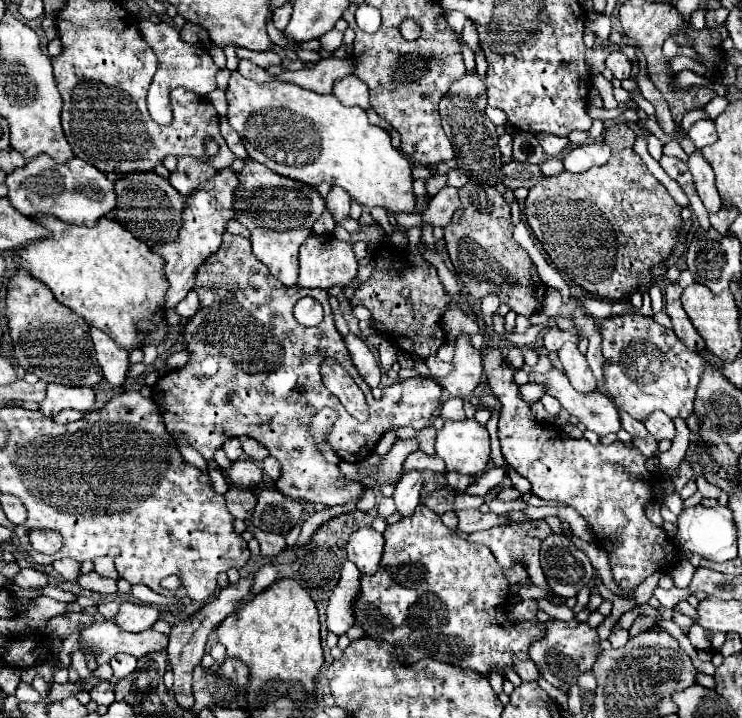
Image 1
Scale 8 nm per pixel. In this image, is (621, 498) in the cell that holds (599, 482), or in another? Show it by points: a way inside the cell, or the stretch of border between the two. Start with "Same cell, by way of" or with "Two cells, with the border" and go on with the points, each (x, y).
Same cell, by way of (606, 494)

